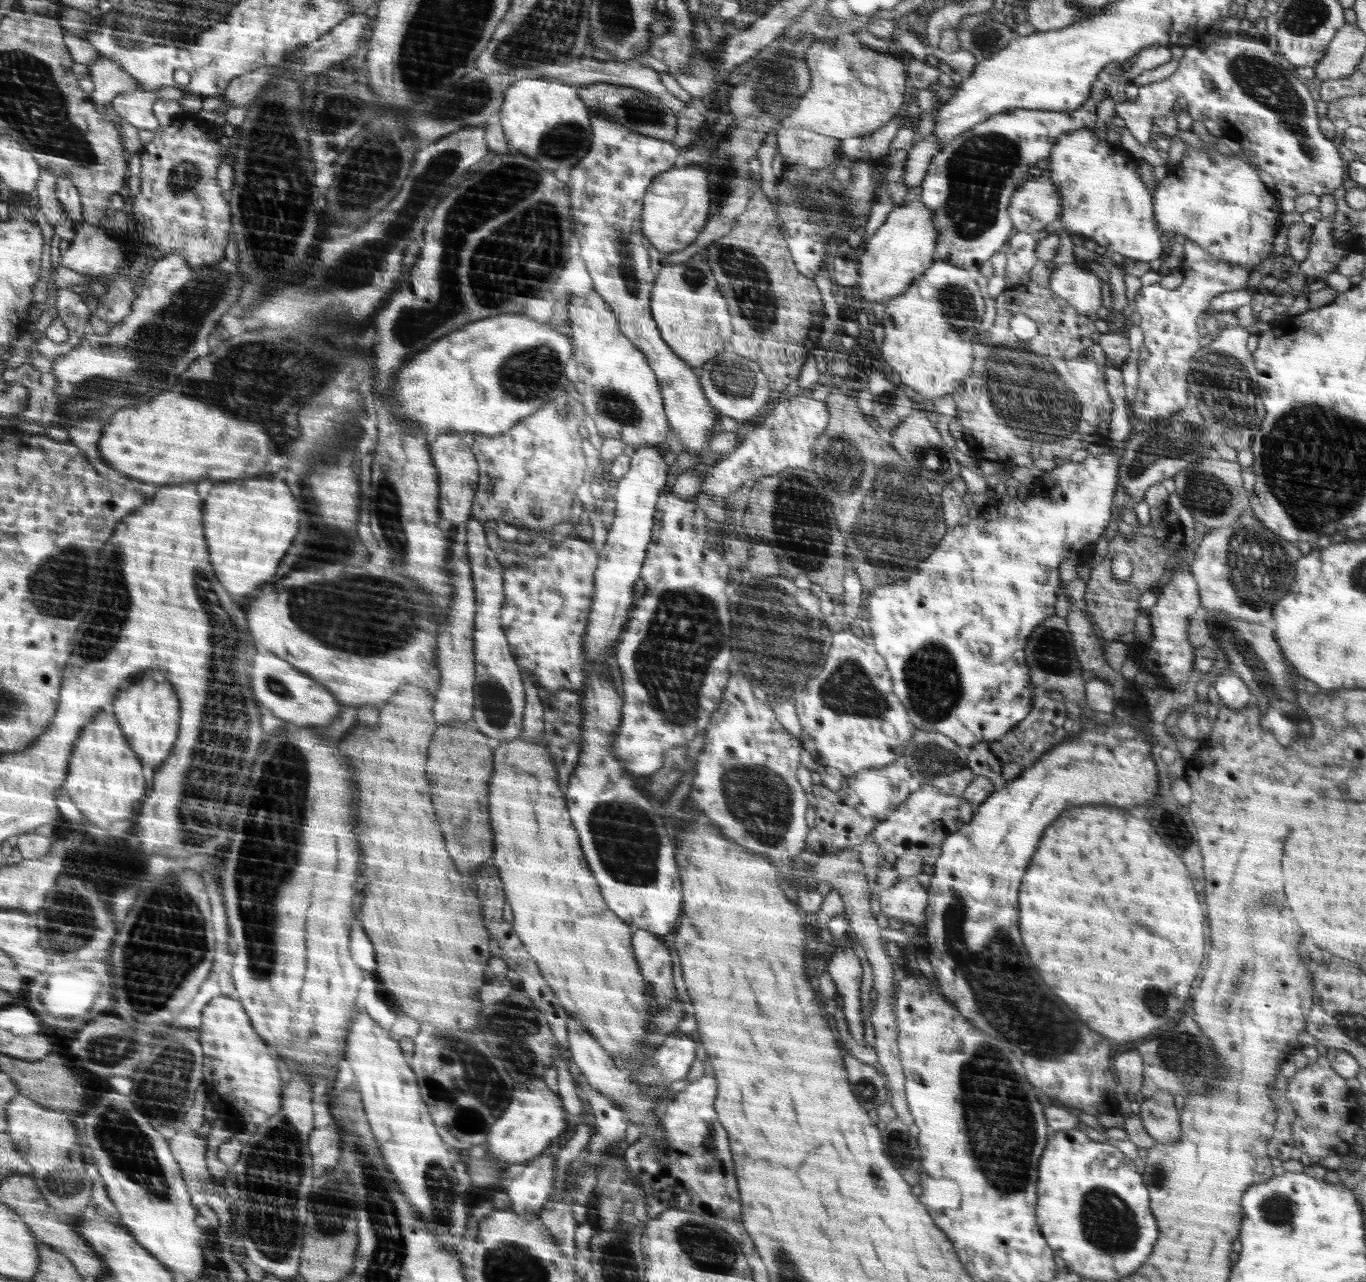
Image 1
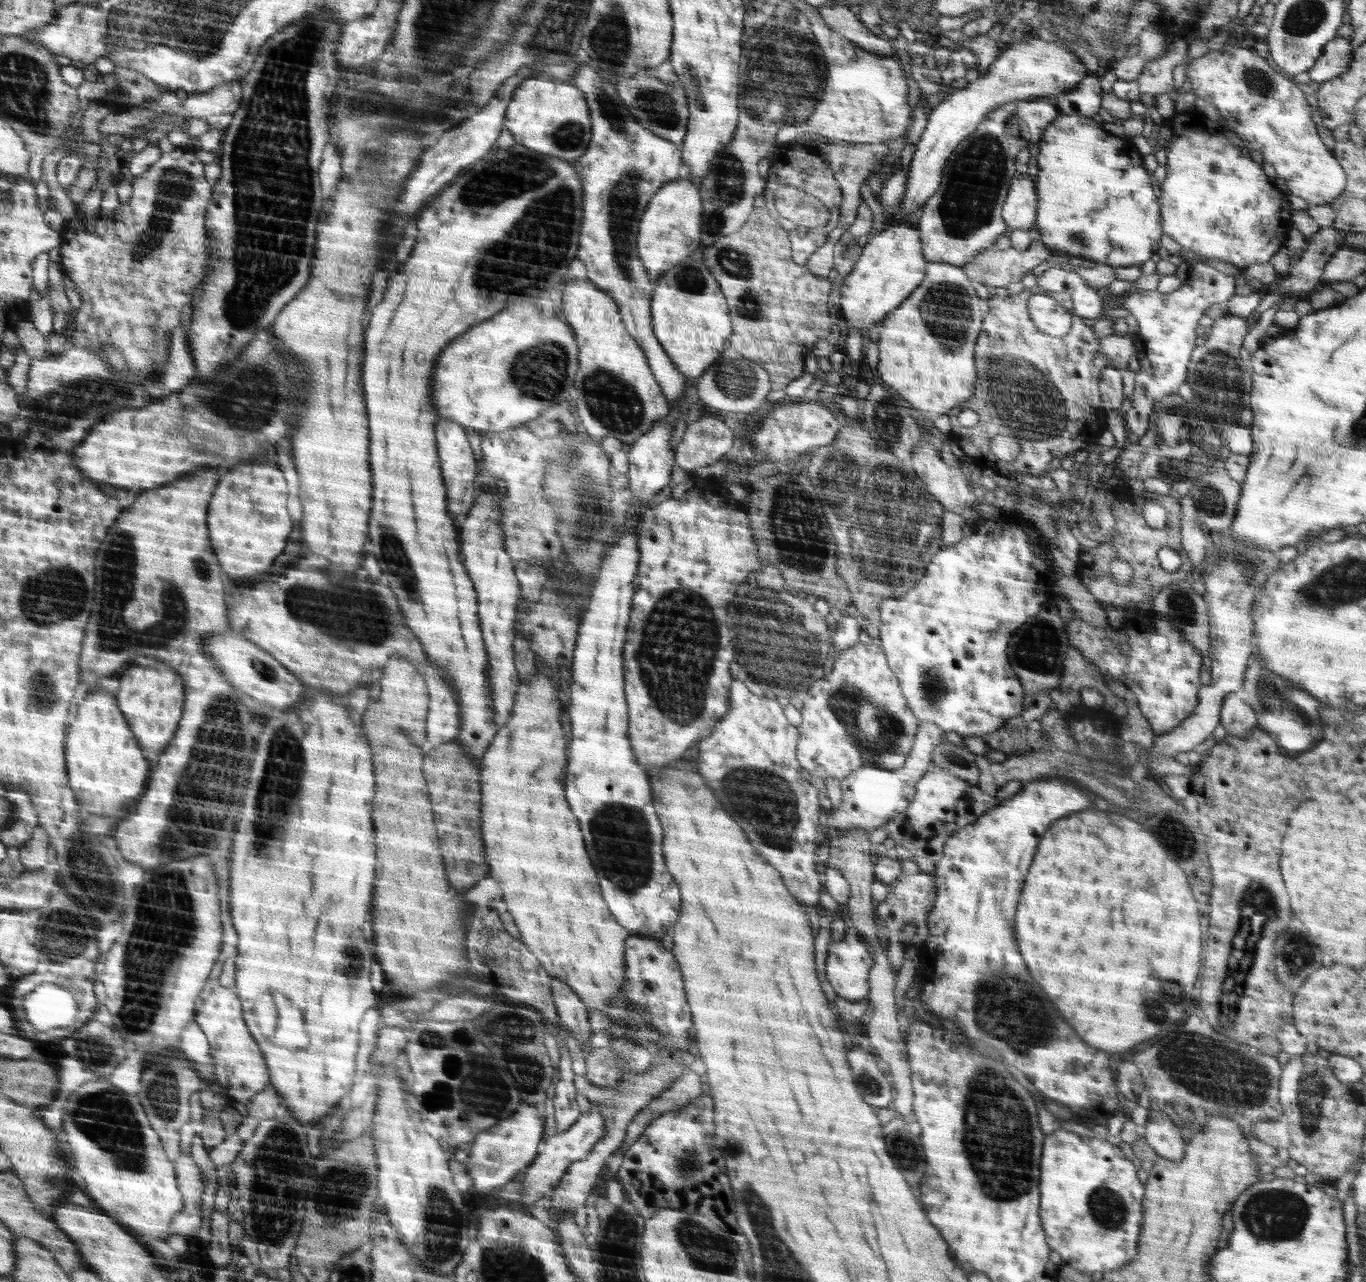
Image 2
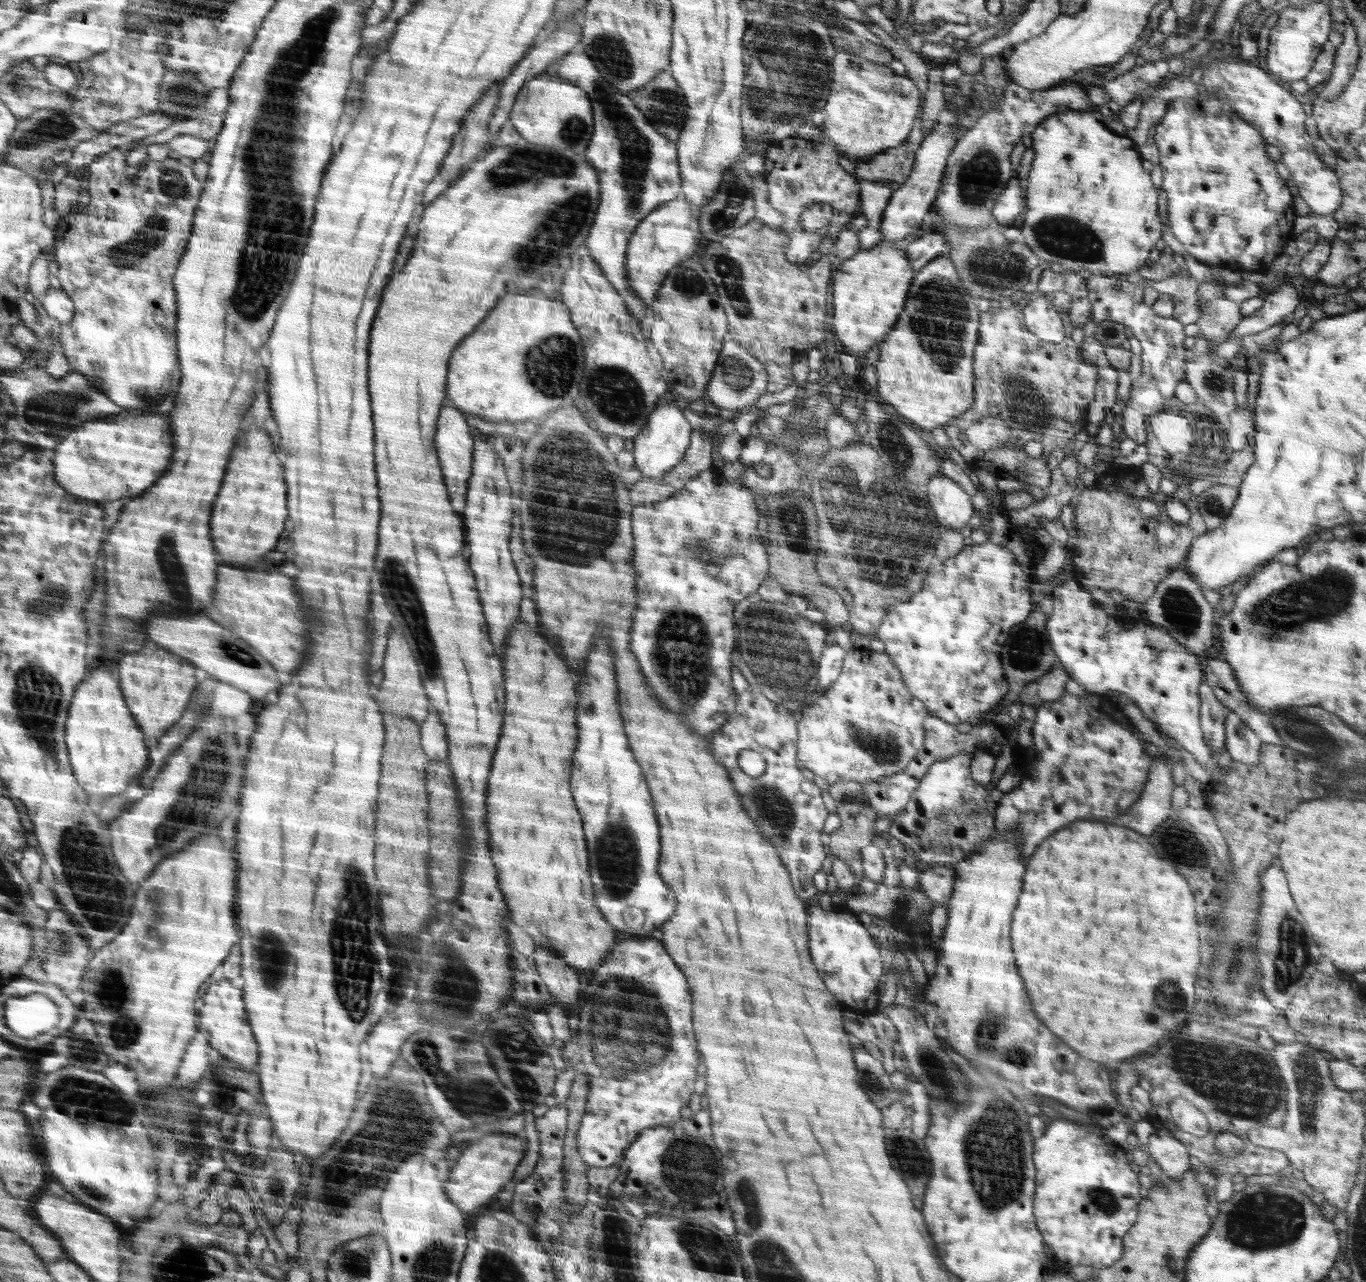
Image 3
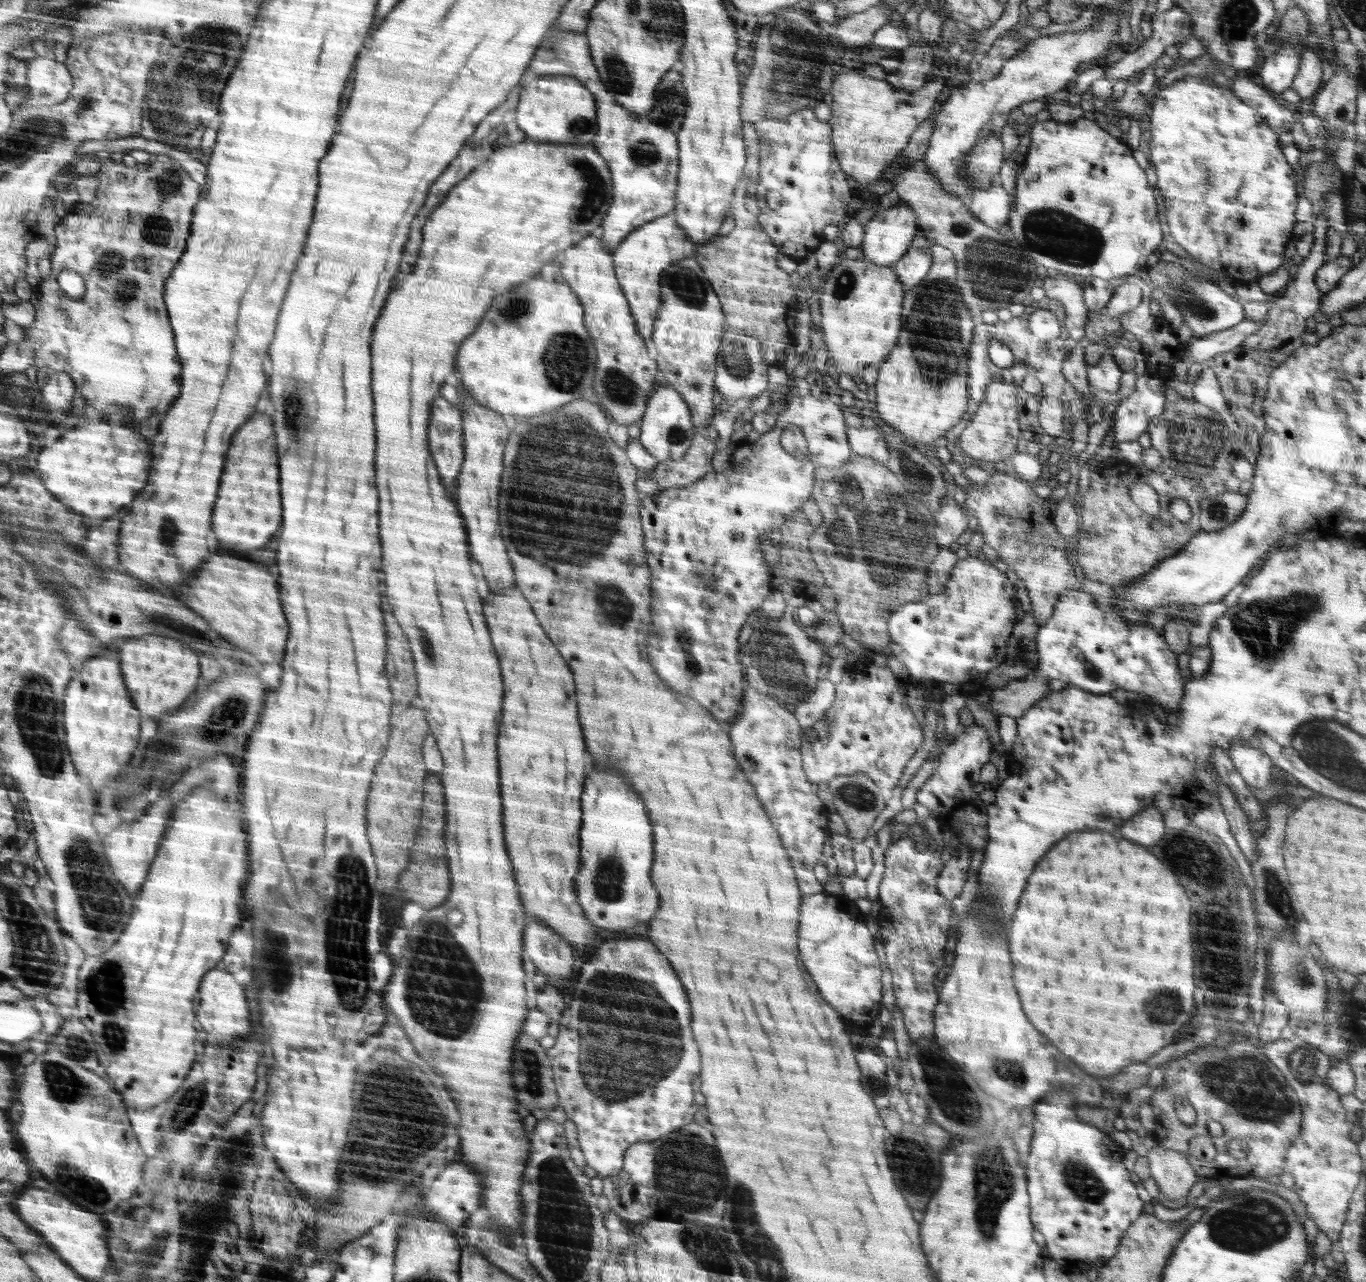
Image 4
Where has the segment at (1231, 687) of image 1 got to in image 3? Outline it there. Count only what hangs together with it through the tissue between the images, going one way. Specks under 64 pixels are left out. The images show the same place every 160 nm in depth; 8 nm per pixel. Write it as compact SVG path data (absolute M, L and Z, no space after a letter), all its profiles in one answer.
M1229 712L1224 721L1225 748L1232 759L1238 763L1252 766L1258 763L1258 754L1263 743L1260 738L1244 725L1242 718Z

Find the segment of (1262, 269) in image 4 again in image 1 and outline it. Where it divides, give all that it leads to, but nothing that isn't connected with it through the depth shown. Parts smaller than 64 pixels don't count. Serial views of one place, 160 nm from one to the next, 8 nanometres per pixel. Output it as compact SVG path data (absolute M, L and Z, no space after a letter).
M1210 143L1203 149L1187 145L1182 160L1153 192L1153 203L1160 230L1182 235L1213 258L1250 271L1268 257L1277 228L1287 220L1274 209L1273 191L1260 181L1255 166L1236 155L1220 153Z

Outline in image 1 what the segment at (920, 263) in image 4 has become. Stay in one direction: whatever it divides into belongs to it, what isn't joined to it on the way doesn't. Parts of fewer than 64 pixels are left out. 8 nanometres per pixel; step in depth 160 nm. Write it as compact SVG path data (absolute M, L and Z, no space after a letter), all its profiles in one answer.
M1097 78L1092 83L1092 90L1086 102L1079 109L1071 111L1009 109L964 131L954 141L942 147L928 165L920 194L921 201L930 207L932 225L938 228L940 233L935 261L954 263L955 266L978 272L996 252L1002 251L1004 242L1011 240L1010 234L1012 228L1015 228L1009 214L1006 214L1006 208L1009 208L1015 190L1022 188L1024 181L1031 176L1028 169L1035 166L1040 158L1047 159L1057 138L1062 137L1065 132L1094 130L1097 127L1097 108L1108 94L1108 86Z

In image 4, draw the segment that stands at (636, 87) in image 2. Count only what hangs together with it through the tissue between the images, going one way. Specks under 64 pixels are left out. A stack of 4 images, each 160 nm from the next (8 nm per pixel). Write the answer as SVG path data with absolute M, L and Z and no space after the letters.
M675 67L662 77L654 89L654 104L646 117L658 126L679 131L686 111L687 94L681 70Z

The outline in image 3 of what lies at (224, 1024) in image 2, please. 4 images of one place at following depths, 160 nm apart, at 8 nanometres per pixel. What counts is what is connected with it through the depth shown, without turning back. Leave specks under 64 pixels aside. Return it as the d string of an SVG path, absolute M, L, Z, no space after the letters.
M216 980L210 984L204 996L204 1008L200 1010L200 1028L210 1032L210 1046L224 1054L232 1064L238 1064L240 1068L254 1068L254 1062L258 1060L258 1046L252 1036L244 1006L246 1004L242 1000L242 990L234 988L228 980Z

